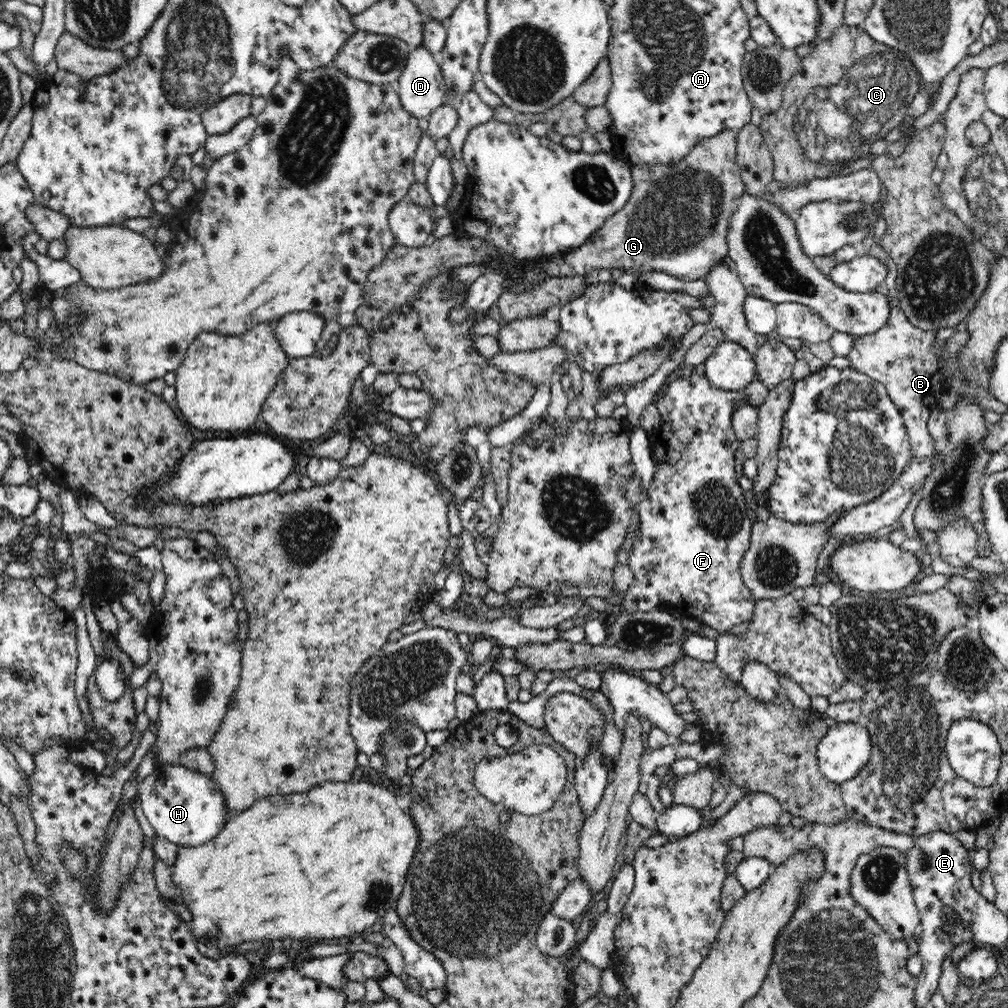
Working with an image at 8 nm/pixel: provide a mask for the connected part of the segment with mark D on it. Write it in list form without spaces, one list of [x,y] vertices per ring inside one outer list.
[[[426,47],[411,48],[404,70],[395,85],[400,107],[409,115],[427,119],[444,104],[447,88],[440,65]]]

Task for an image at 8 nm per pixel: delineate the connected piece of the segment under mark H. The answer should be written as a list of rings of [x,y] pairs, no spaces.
[[[181,765],[158,768],[140,784],[138,795],[144,815],[157,834],[179,846],[198,846],[212,840],[231,815],[211,778]]]

